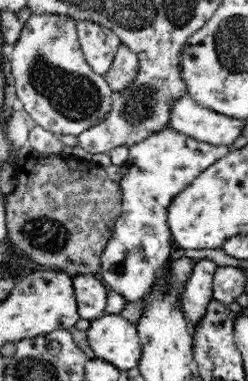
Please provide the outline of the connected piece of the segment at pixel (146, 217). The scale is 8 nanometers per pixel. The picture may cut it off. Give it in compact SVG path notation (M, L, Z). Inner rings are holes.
M172 127L129 147L129 156L123 165L126 173L120 181L122 211L116 220L112 237L99 257L97 276L108 289L120 294L128 303L149 295L157 273L170 261L172 234L166 224L170 203L200 173L230 152L228 146L196 141Z

